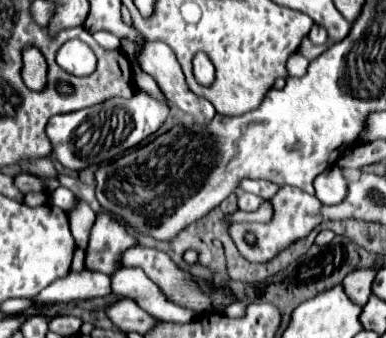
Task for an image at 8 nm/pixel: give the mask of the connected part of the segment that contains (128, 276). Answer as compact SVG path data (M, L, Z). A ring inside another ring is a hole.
M129 266L121 268L111 276L111 288L113 294L121 298L135 300L137 306L141 306L147 314L151 314L157 320L165 322L193 322L195 312L181 308L165 298L165 294L159 290L155 282L151 282L149 276L141 268Z

